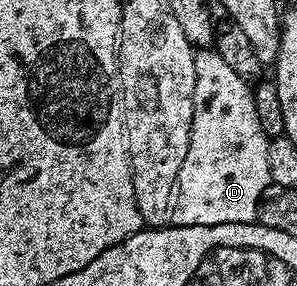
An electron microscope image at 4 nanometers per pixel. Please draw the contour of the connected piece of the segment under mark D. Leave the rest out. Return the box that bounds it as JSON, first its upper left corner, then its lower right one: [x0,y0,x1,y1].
[169,47,271,228]

